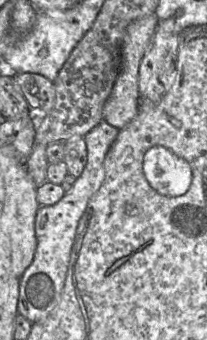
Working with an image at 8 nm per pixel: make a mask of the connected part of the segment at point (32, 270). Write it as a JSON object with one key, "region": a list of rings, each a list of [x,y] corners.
{"region":[[[102,120],[85,136],[87,163],[72,188],[55,204],[39,206],[35,217],[37,246],[31,264],[24,271],[19,283],[17,310],[31,323],[44,320],[58,305],[64,288],[71,251],[79,220],[90,198],[99,190],[104,179],[104,159],[116,140],[119,129]]]}

